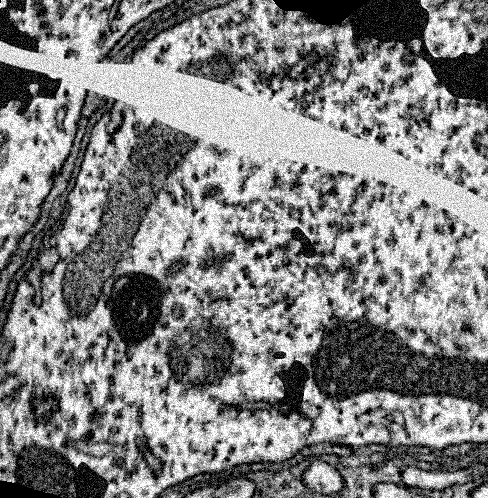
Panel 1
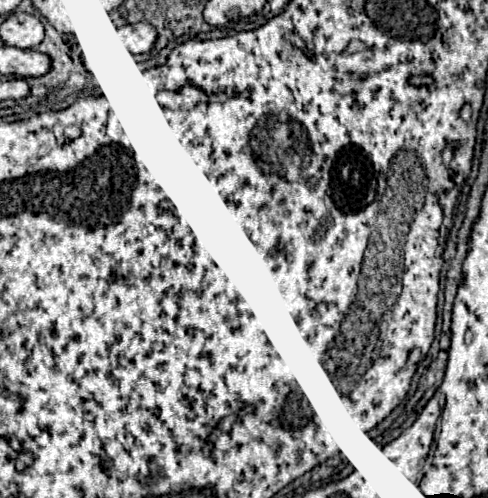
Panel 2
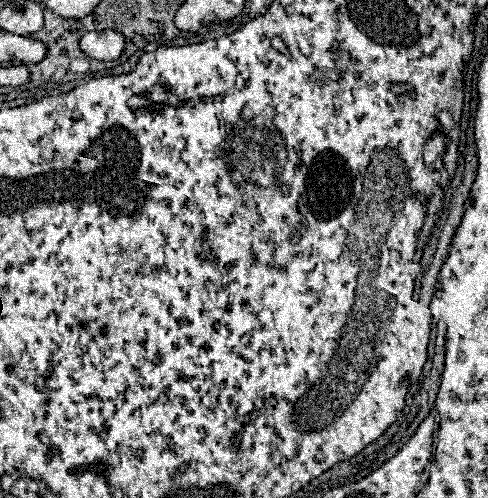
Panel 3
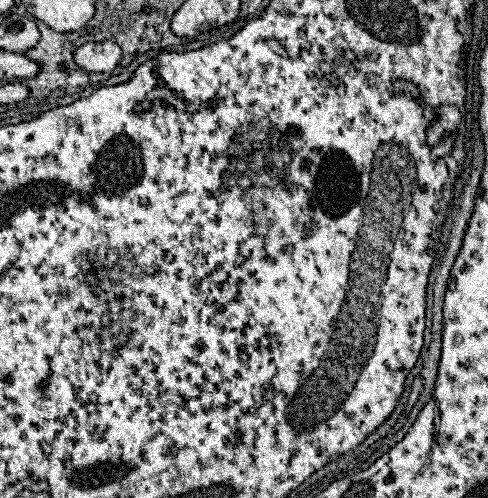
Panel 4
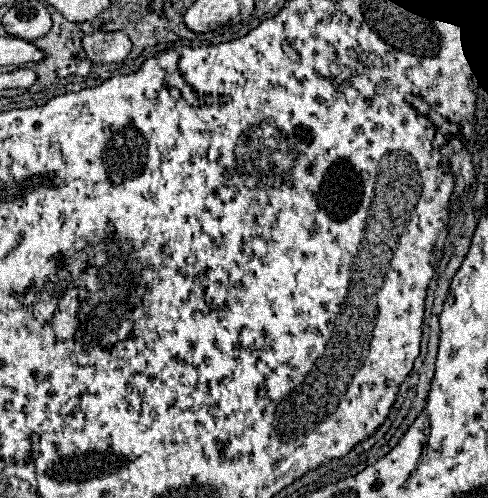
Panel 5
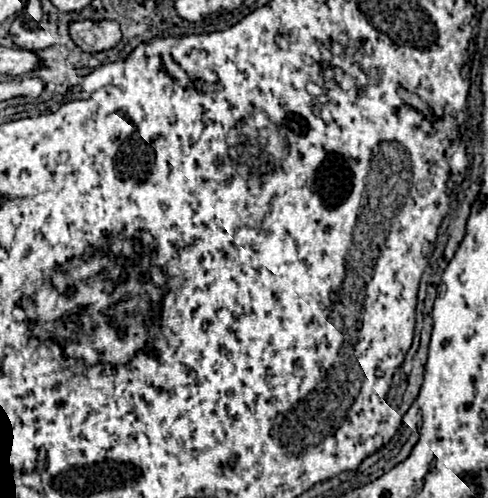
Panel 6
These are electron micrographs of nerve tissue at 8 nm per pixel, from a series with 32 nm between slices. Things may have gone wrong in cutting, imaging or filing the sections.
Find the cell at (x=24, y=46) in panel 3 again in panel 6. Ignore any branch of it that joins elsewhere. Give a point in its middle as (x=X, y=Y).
(x=10, y=61)

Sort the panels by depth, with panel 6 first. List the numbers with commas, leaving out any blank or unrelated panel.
6, 5, 4, 3, 2, 1

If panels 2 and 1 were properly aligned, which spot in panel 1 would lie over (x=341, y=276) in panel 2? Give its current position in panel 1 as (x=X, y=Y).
(x=161, y=222)

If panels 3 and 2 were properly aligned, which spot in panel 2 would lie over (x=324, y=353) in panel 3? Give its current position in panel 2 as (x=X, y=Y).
(x=325, y=341)

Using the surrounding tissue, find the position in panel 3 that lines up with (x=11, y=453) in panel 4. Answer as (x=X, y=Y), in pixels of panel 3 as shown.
(x=9, y=443)

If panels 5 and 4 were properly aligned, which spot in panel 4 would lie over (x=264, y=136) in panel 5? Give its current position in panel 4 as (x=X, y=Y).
(x=257, y=135)

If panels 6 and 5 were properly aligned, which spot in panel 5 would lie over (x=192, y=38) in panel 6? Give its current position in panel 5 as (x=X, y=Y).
(x=201, y=48)

